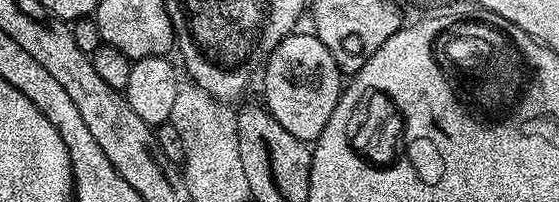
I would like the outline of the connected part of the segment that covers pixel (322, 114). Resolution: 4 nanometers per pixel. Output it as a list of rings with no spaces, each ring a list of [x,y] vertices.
[[[294,34],[283,38],[279,46],[275,46],[263,65],[264,72],[264,107],[295,138],[316,141],[323,126],[327,126],[327,118],[331,118],[331,110],[335,110],[343,91],[343,73],[335,58],[331,58],[331,50],[323,46],[316,34]]]

